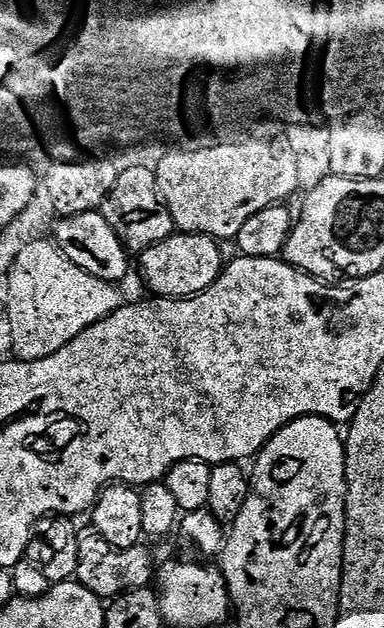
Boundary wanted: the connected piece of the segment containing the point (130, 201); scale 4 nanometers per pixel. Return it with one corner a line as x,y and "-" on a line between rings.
124,167
120,171
117,186
113,186
107,195
101,211
109,226
113,226
117,238
121,238
123,247
131,254
149,250
149,246
157,246
157,242
165,242
165,238
176,231
169,206
159,192
155,171
144,167

